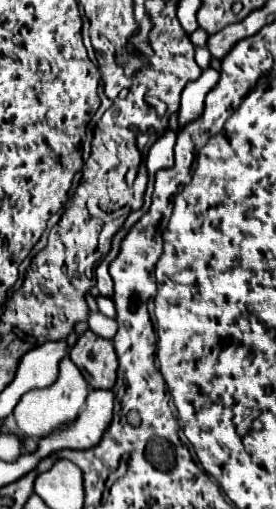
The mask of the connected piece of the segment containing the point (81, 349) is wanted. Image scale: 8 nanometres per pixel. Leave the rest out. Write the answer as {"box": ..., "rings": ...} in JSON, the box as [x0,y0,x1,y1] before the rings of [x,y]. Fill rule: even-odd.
{"box":[69,331,117,389],"rings":[[[85,331],[69,353],[91,389],[111,389],[117,381],[117,353],[111,339]]]}

